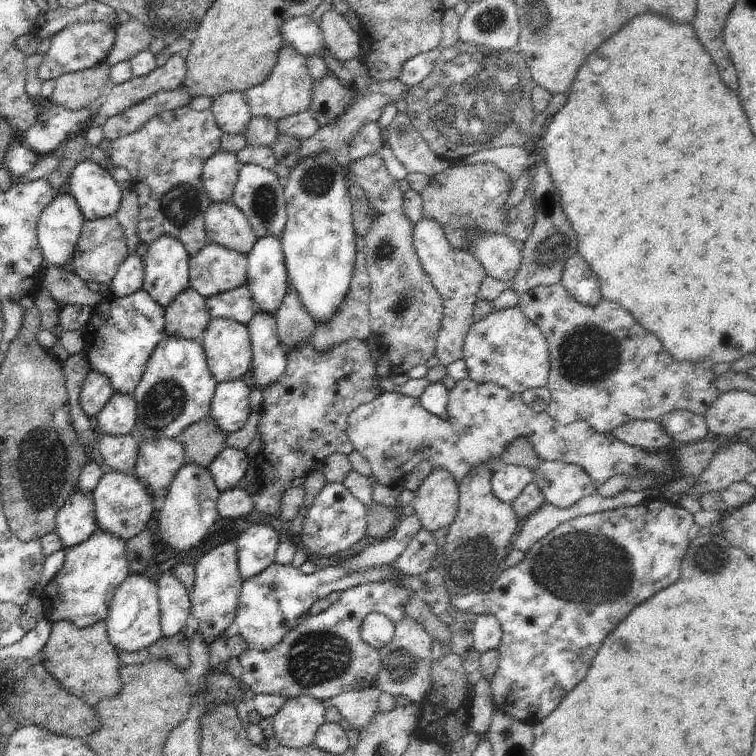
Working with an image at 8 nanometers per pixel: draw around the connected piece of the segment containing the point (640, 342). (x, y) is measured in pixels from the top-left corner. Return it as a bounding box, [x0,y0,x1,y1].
[518,283,721,434]

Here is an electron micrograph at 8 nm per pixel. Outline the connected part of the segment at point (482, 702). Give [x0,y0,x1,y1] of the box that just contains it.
[469,677,496,736]

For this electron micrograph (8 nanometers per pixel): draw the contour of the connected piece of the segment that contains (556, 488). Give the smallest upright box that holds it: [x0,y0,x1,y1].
[534,461,598,508]

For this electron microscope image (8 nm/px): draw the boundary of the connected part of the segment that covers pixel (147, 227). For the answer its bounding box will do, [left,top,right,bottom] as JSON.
[104,105,222,258]

